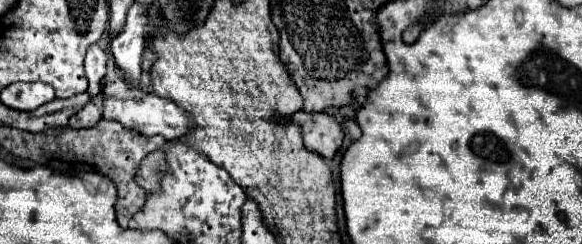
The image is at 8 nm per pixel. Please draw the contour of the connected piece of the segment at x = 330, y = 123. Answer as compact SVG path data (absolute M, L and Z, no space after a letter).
M297 111L289 119L301 127L303 141L309 151L319 153L325 159L333 159L343 139L343 131L333 117L329 117L327 113Z

